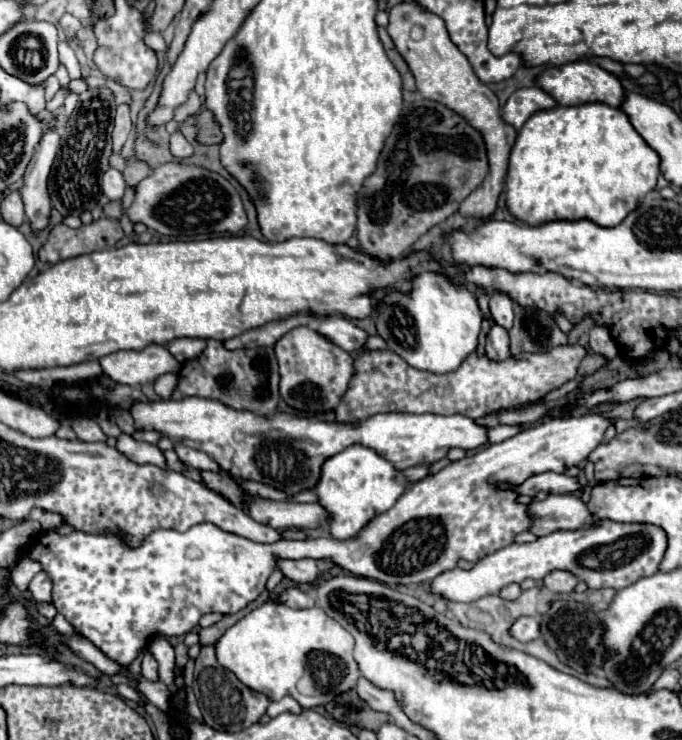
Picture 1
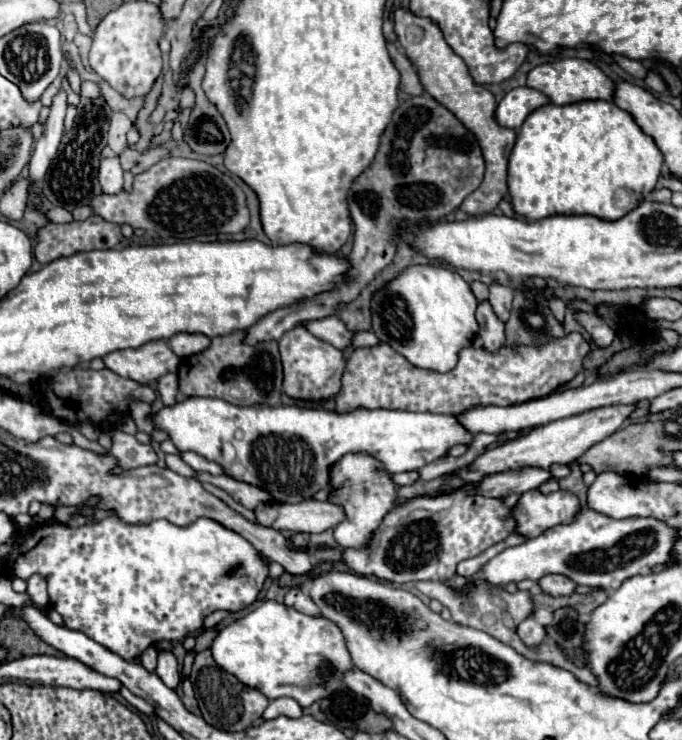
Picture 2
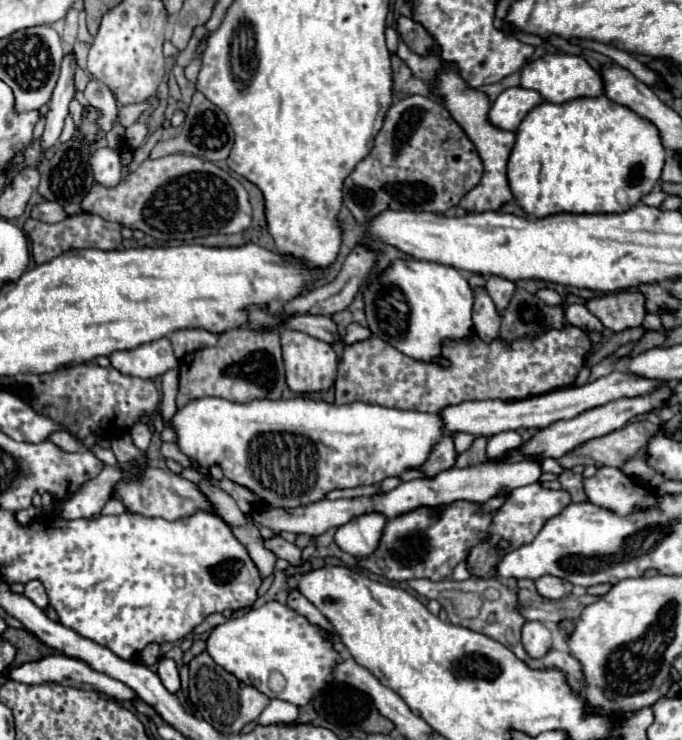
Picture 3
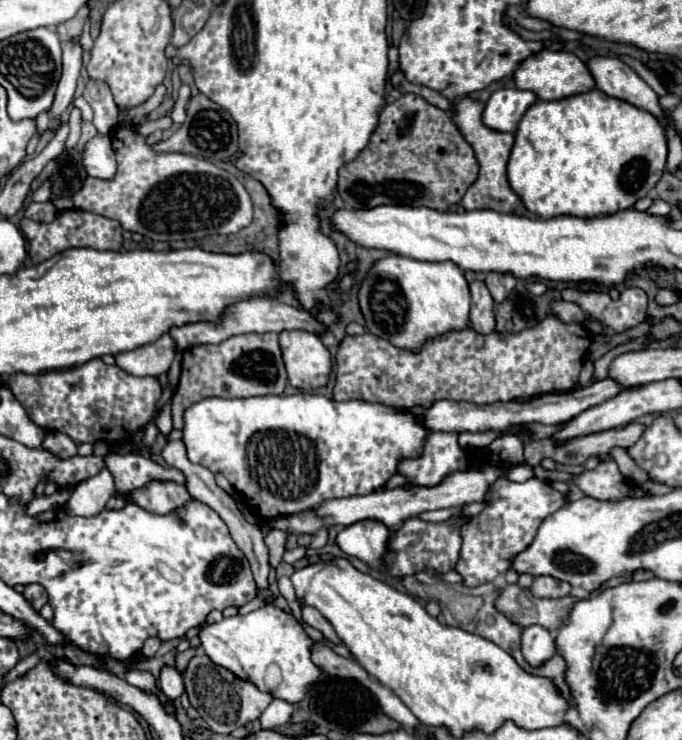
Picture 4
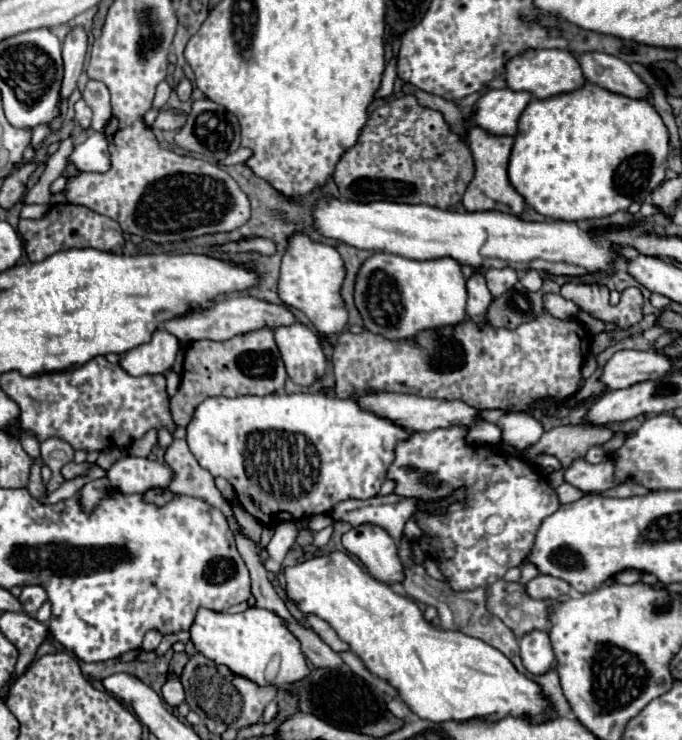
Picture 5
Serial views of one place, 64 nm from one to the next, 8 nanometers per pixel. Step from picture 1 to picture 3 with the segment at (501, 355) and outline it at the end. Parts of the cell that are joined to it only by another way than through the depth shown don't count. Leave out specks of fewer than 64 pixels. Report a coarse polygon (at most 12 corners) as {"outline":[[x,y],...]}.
{"outline":[[486,288],[474,290],[474,332],[486,342],[500,332],[500,314]]}

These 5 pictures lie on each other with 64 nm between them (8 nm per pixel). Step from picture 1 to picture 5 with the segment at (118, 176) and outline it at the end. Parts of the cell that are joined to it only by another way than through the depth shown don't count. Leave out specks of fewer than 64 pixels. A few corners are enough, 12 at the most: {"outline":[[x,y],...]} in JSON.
{"outline":[[90,132],[68,162],[82,172],[106,172],[104,134]]}

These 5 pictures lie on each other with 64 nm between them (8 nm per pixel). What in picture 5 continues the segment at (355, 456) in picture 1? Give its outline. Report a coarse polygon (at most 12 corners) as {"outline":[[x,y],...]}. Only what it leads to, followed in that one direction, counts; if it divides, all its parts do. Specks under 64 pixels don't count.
{"outline":[[380,526],[342,536],[368,574],[384,584],[404,580],[396,542]]}

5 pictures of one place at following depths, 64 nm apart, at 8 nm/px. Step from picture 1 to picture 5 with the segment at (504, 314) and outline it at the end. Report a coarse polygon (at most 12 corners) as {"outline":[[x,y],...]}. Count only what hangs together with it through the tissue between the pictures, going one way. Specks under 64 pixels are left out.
{"outline":[[512,268],[486,270],[492,296],[500,296],[518,282]]}

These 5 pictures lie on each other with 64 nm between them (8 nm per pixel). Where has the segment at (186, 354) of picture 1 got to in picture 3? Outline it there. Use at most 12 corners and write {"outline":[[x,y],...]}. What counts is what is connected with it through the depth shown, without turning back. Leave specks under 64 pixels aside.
{"outline":[[186,328],[170,334],[174,354],[182,358],[216,344],[218,334],[202,328]]}

